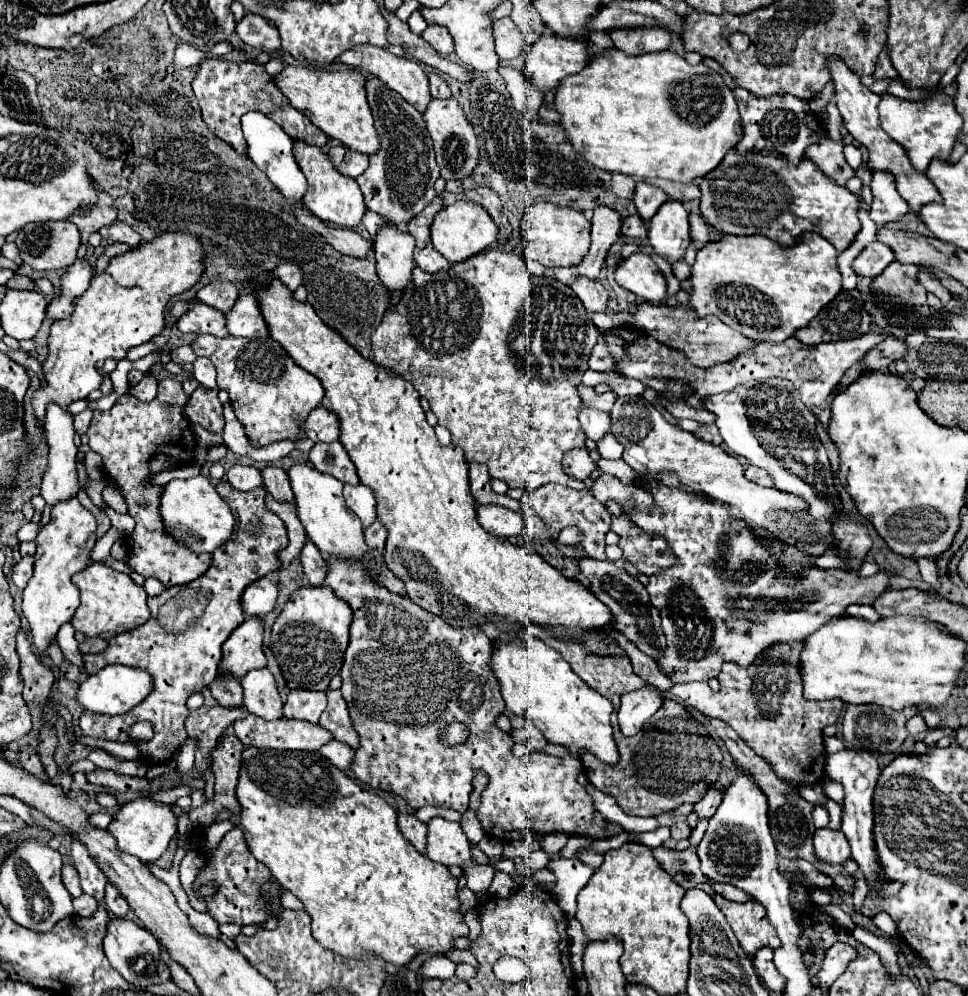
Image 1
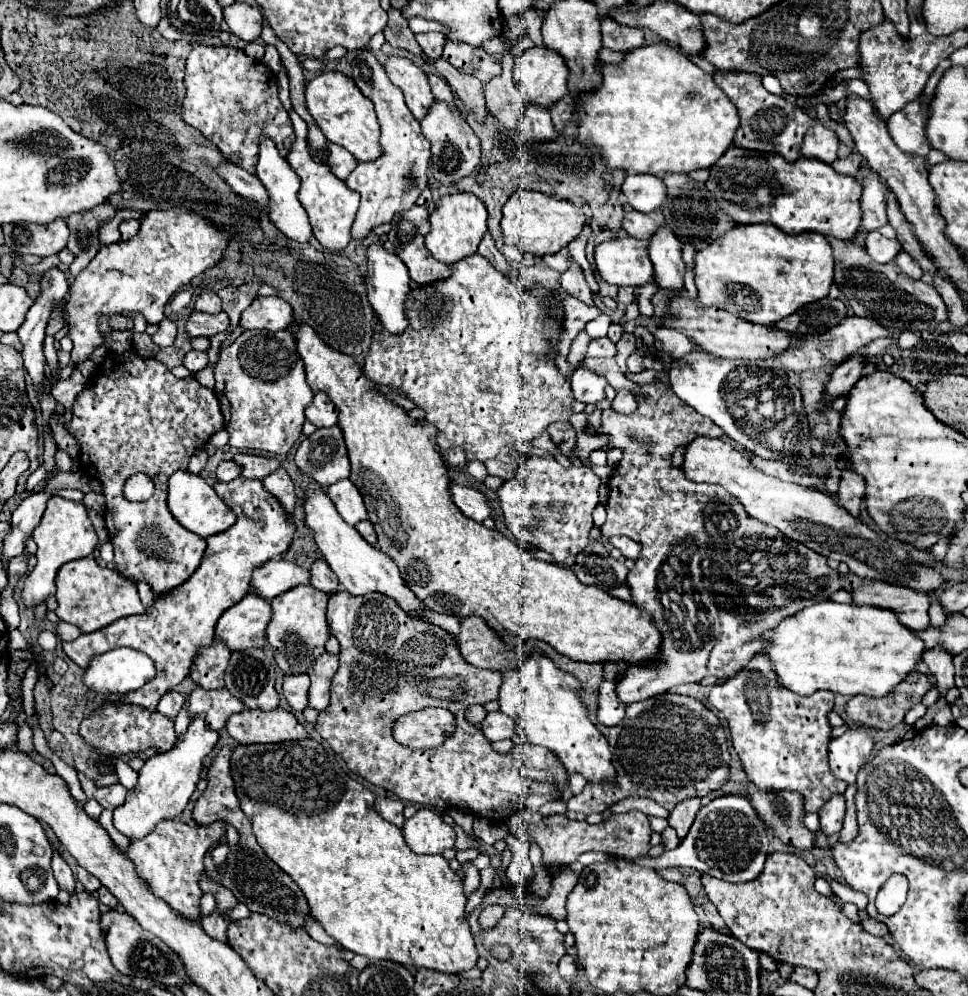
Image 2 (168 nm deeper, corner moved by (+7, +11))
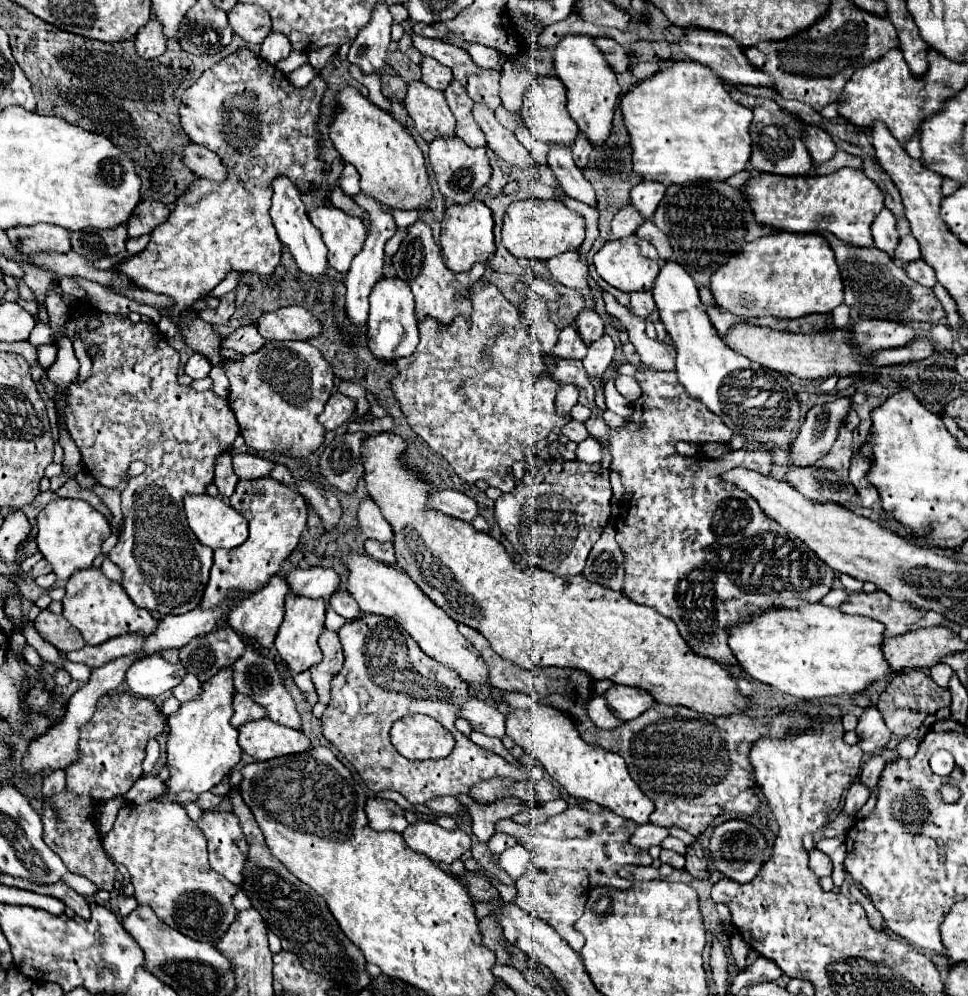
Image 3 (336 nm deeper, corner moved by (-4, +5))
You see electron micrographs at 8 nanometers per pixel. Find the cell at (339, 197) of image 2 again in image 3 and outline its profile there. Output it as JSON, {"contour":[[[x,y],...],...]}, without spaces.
{"contour":[[[317,207],[309,213],[311,223],[321,231],[321,239],[329,249],[329,265],[337,273],[347,273],[353,257],[363,249],[367,231],[357,217],[345,215],[337,207]]]}

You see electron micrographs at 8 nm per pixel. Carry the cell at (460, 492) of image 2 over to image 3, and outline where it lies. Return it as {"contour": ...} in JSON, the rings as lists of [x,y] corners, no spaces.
{"contour":[[[435,491],[429,495],[425,507],[461,521],[473,521],[473,517],[477,517],[477,503],[459,491]]]}

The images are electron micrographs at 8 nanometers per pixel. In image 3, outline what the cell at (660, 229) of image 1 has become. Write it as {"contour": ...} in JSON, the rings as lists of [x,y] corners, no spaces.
{"contour":[[[667,261],[661,267],[659,277],[653,283],[653,299],[659,311],[659,319],[667,329],[669,339],[675,345],[677,351],[677,359],[675,359],[675,369],[677,369],[677,377],[681,381],[681,385],[687,389],[687,393],[691,393],[693,397],[699,397],[713,413],[717,413],[725,425],[729,429],[741,429],[743,433],[747,433],[747,439],[759,439],[759,441],[773,441],[777,445],[781,443],[789,443],[795,435],[797,429],[803,421],[801,413],[799,413],[799,403],[795,401],[793,393],[789,391],[787,395],[787,415],[785,419],[781,419],[781,423],[777,423],[775,427],[771,427],[769,431],[761,431],[761,433],[751,433],[751,429],[745,429],[745,425],[737,421],[737,399],[749,399],[751,395],[755,395],[757,391],[765,389],[765,381],[767,381],[767,371],[749,361],[747,357],[731,351],[721,337],[717,335],[715,327],[711,325],[703,303],[699,301],[699,291],[695,281],[689,277],[689,273],[685,273],[685,269],[681,269],[681,265],[677,265],[675,261]]]}

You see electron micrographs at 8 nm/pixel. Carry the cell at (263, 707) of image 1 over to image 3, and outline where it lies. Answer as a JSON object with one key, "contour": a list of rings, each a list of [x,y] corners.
{"contour":[[[247,649],[245,655],[239,661],[235,661],[233,669],[235,669],[235,691],[239,691],[243,695],[249,695],[249,697],[253,697],[253,701],[263,705],[267,709],[271,721],[301,731],[301,717],[295,709],[295,703],[291,699],[291,695],[287,693],[287,689],[283,685],[277,663],[271,657],[265,657],[265,655],[259,655],[253,649]]]}

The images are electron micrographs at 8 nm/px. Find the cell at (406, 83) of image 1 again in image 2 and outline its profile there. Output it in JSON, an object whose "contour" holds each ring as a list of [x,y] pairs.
{"contour":[[[388,57],[384,69],[390,81],[402,89],[408,109],[414,113],[414,117],[422,119],[434,103],[434,95],[430,91],[426,73],[420,67],[416,67],[414,61],[404,57]]]}

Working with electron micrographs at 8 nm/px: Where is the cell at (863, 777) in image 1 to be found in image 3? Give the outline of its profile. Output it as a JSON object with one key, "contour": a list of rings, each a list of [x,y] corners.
{"contour":[[[865,709],[863,711],[863,715],[859,717],[857,735],[859,735],[857,745],[865,753],[875,753],[879,747],[883,747],[891,741],[891,733],[889,733],[887,725],[883,723],[883,717],[877,709]]]}

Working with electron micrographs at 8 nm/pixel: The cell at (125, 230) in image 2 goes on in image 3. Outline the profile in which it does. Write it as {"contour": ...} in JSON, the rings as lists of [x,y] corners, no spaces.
{"contour":[[[149,235],[127,239],[127,253],[129,255],[137,255],[137,253],[141,253],[147,247],[147,243],[149,243]]]}

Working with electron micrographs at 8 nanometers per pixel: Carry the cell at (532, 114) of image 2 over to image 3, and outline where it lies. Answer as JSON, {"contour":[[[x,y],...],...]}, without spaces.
{"contour":[[[551,145],[547,159],[549,159],[549,167],[553,169],[555,177],[559,179],[563,191],[569,197],[573,197],[577,201],[583,201],[591,207],[597,207],[595,191],[593,191],[591,183],[583,177],[581,169],[575,165],[569,149],[557,149],[555,145]]]}

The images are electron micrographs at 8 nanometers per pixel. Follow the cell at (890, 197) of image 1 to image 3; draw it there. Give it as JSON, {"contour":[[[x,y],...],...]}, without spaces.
{"contour":[[[883,209],[879,213],[879,217],[875,219],[873,239],[875,239],[875,247],[881,249],[883,253],[891,255],[891,259],[893,259],[893,253],[895,253],[897,243],[899,243],[899,233],[895,229],[895,217],[889,209]]]}

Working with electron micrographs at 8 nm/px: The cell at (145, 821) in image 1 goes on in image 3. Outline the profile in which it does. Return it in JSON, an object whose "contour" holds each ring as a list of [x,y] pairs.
{"contour":[[[229,665],[209,681],[201,683],[199,699],[181,703],[181,707],[167,717],[169,731],[165,751],[171,773],[171,779],[167,781],[169,795],[175,795],[177,791],[193,791],[201,795],[219,785],[241,761],[243,751],[237,743],[237,729],[231,725],[233,695],[233,665]]]}

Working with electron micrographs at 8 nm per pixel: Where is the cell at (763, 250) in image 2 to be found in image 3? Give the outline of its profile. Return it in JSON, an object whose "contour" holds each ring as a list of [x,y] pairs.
{"contour":[[[777,231],[731,257],[711,277],[711,293],[721,311],[741,317],[787,317],[831,313],[843,303],[843,281],[829,243],[817,233]]]}

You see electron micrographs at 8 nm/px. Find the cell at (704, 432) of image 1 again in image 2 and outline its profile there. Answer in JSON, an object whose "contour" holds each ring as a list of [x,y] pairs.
{"contour":[[[660,383],[642,385],[640,391],[646,399],[638,399],[640,407],[636,413],[620,415],[606,409],[602,413],[600,429],[600,433],[612,435],[610,445],[620,447],[626,453],[608,483],[608,519],[600,531],[602,535],[626,535],[642,543],[640,559],[634,569],[630,569],[628,583],[634,605],[650,613],[662,635],[658,657],[652,663],[630,665],[624,679],[618,681],[618,697],[624,703],[644,701],[666,693],[674,685],[698,683],[708,675],[718,679],[734,677],[758,651],[762,651],[762,647],[768,645],[764,643],[766,631],[772,631],[782,619],[804,607],[828,601],[834,591],[842,589],[840,573],[830,569],[822,555],[782,535],[776,527],[746,515],[742,503],[738,503],[732,495],[726,495],[722,487],[688,481],[682,475],[682,469],[672,465],[673,453],[698,435],[722,437],[722,429],[690,405],[682,403],[682,399],[664,389]]]}

